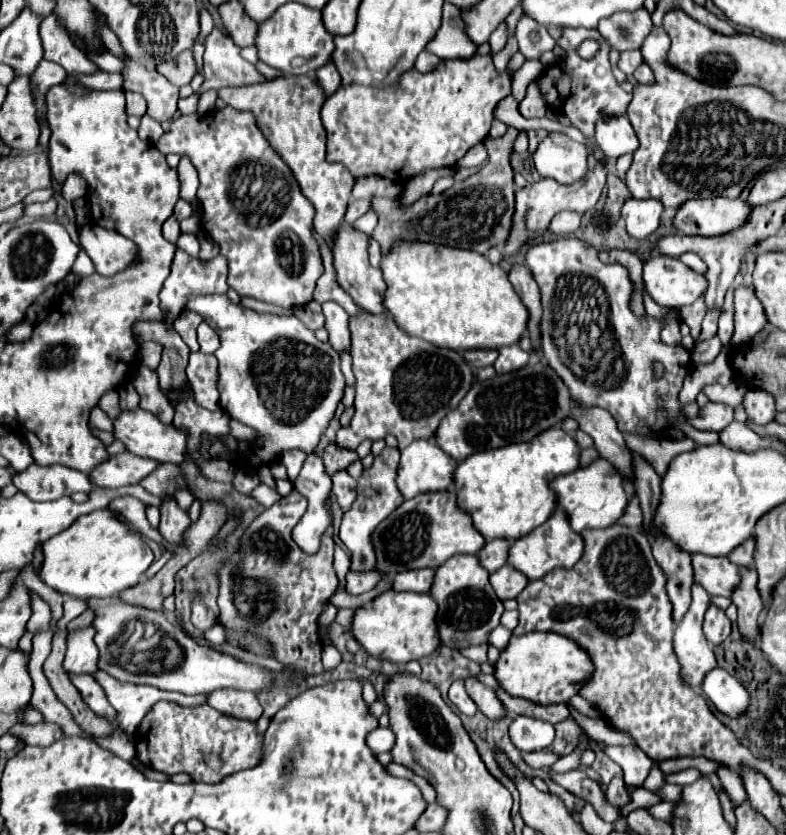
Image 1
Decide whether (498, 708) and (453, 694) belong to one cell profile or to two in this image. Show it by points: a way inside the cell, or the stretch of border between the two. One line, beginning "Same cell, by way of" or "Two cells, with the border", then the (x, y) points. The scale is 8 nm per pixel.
Two cells, with the border (465, 679), (466, 691), (468, 692), (468, 695), (472, 698), (472, 701), (476, 703), (477, 708), (479, 710)

